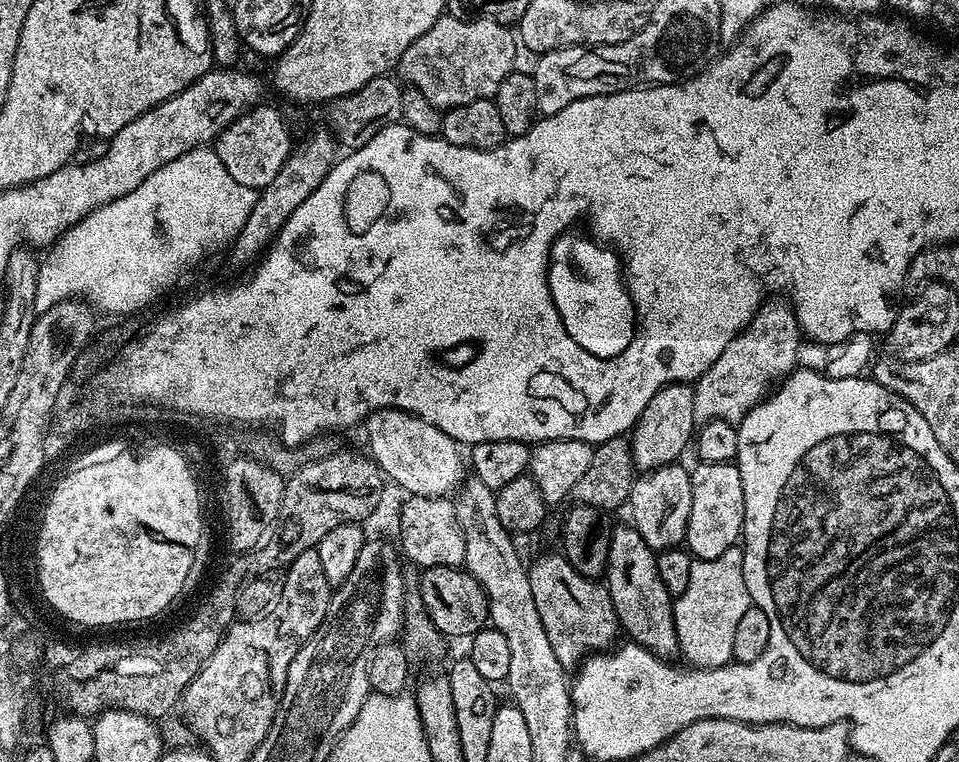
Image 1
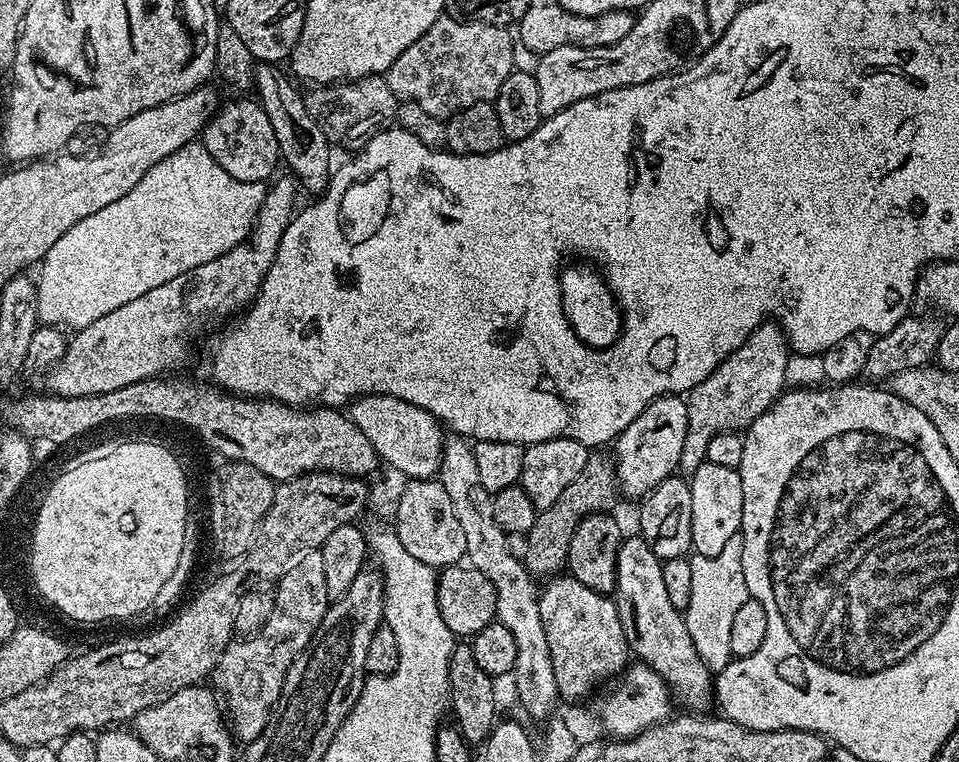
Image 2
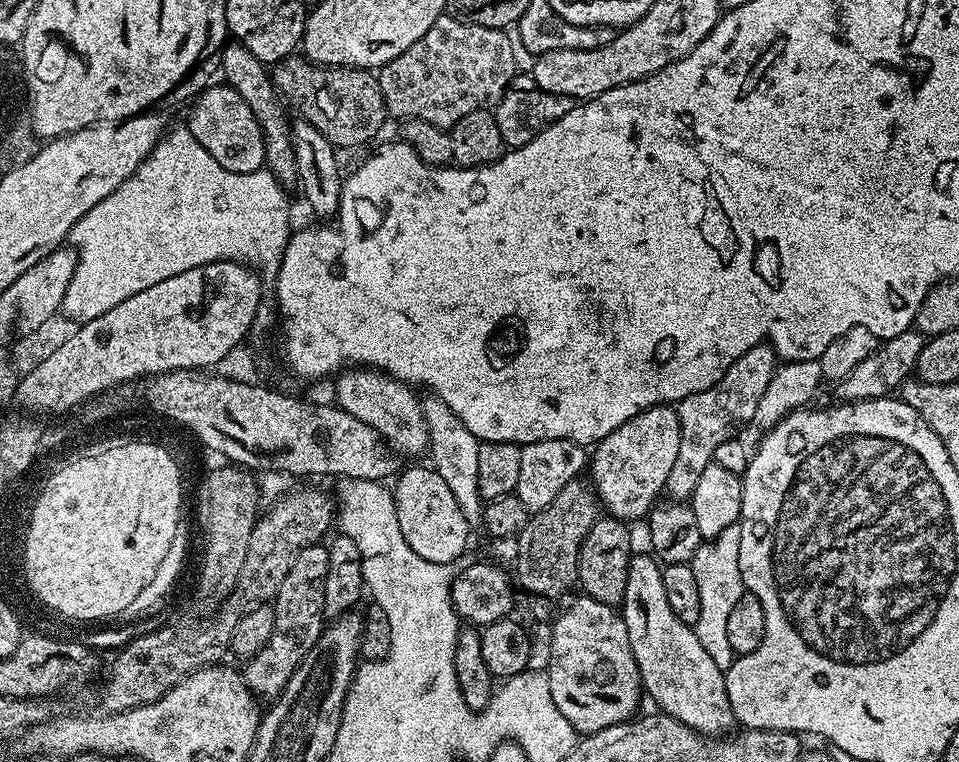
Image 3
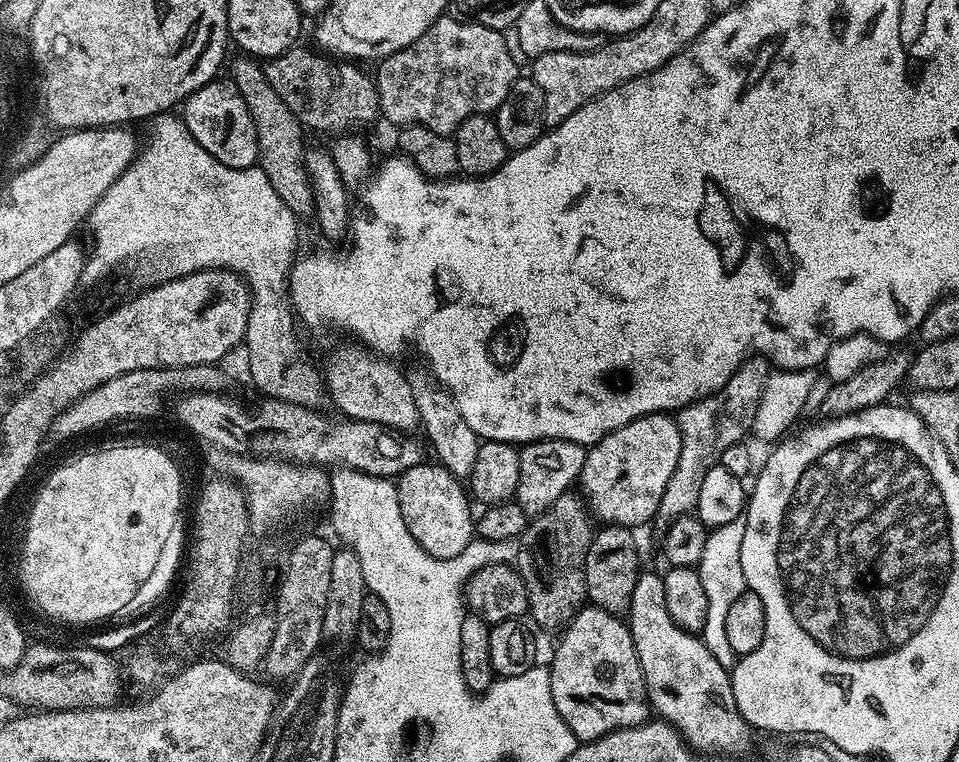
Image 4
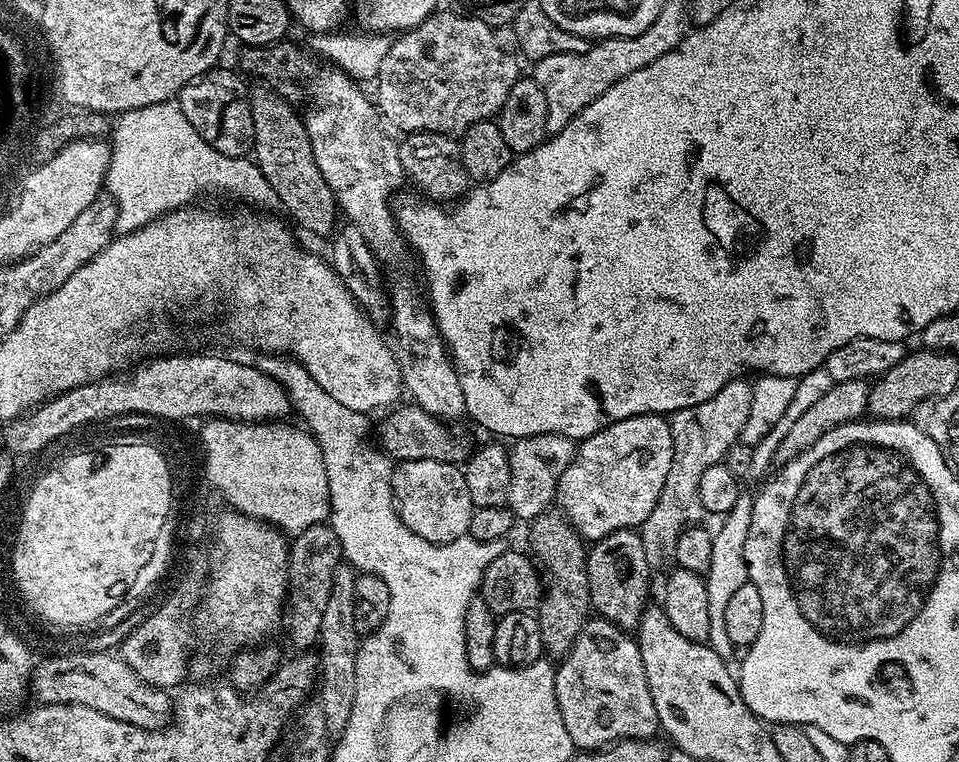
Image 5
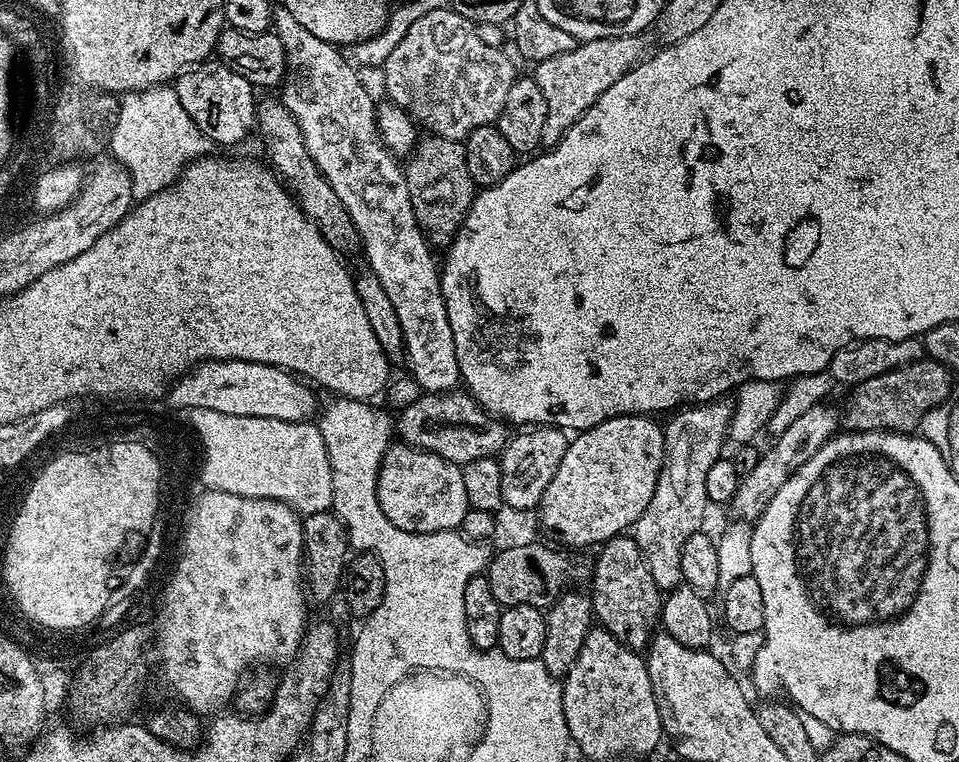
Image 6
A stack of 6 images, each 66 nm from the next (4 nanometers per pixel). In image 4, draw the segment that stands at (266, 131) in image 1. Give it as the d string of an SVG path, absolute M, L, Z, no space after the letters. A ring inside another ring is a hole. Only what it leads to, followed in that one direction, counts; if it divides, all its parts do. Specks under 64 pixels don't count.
M217 78L194 90L194 94L183 101L183 108L184 125L190 130L190 134L194 134L198 146L214 154L214 158L218 158L222 166L251 168L259 161L258 138L252 115L250 110L246 110L246 102L242 102L242 94L238 94L238 86L234 86L231 78Z

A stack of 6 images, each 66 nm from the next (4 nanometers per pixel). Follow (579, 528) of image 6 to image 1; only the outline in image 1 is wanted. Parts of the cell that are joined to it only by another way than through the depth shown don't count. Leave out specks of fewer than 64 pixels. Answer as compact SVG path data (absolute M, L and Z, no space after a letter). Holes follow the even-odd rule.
M666 384L650 398L646 410L636 421L636 425L630 434L632 445L633 465L642 472L652 471L663 465L675 463L687 444L691 443L696 428L694 420L694 394L693 385Z

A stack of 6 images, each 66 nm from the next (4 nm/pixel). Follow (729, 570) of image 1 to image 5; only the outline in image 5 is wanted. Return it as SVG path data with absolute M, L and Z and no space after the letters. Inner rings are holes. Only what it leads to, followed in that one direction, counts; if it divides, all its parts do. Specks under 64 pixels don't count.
M742 494L738 502L723 517L720 529L715 529L712 538L712 549L710 550L710 566L706 573L706 583L708 585L708 601L710 602L710 634L707 643L717 654L725 658L731 657L734 646L730 642L730 637L726 635L726 605L730 603L731 596L738 591L738 586L749 583L748 567L746 566L746 534L750 534L750 518L752 517L753 497Z

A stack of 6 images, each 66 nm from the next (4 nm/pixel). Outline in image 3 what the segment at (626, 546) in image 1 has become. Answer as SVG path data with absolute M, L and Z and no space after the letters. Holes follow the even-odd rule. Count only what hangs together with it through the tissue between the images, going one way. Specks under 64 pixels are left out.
M633 555L622 605L626 634L630 634L630 650L634 650L634 662L638 662L643 691L663 715L672 716L701 736L723 737L727 733L724 731L737 723L726 692L725 669L714 666L714 658L706 654L706 646L702 646L695 627L682 622L670 610L662 586L661 565L648 556Z

